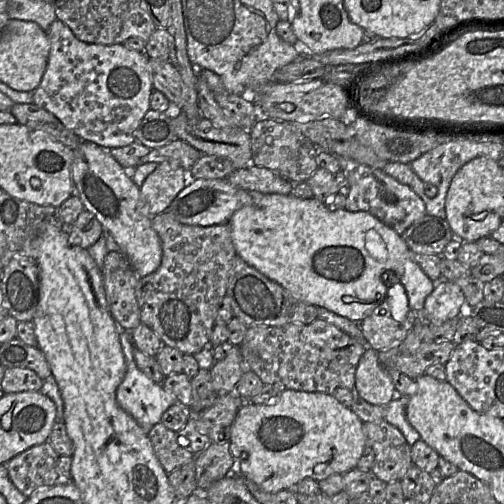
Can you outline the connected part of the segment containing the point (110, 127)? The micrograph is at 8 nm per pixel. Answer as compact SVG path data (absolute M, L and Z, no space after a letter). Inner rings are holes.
M55 19L47 31L50 53L45 73L39 86L33 91L33 104L52 113L67 129L82 141L112 149L132 144L134 131L150 110L150 98L154 91L150 60L144 52L127 48L124 44L101 45L80 41L72 30Z

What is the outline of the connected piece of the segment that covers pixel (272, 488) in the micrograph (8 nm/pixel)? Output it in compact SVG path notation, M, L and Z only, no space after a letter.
M294 389L280 392L271 403L245 403L231 424L228 441L235 463L235 470L231 474L240 473L241 477L271 493L294 490L304 478L319 482L333 474L345 474L357 466L367 444L364 423L333 395Z

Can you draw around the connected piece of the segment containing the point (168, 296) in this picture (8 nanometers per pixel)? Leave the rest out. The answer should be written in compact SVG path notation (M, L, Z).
M168 212L152 218L152 227L160 237L162 261L153 273L139 277L136 298L140 322L151 328L163 345L173 347L182 354L194 355L211 345L211 334L221 300L226 295L228 279L236 250L228 223L213 226L185 225Z

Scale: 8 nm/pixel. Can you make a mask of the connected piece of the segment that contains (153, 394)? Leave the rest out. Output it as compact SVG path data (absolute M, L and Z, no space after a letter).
M120 330L119 340L126 362L126 374L117 389L117 403L148 434L154 425L161 422L163 413L172 405L177 404L177 400L163 388L162 384L155 383L137 367L131 333Z

